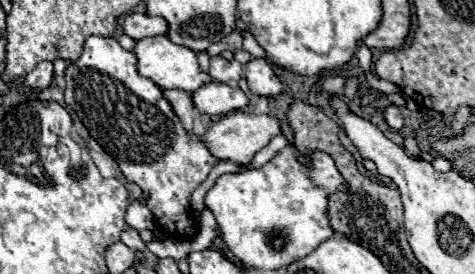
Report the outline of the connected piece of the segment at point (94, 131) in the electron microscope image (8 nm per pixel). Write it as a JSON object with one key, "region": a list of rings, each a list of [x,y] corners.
{"region":[[[90,36],[84,44],[82,56],[76,62],[68,64],[64,78],[66,78],[64,88],[66,104],[78,114],[82,124],[88,128],[90,136],[118,162],[126,180],[138,184],[144,192],[150,194],[146,204],[154,214],[154,218],[158,220],[158,224],[166,228],[176,240],[186,240],[188,236],[194,236],[198,228],[194,228],[194,220],[188,210],[190,194],[200,182],[206,180],[212,166],[216,166],[216,158],[206,150],[202,140],[186,134],[186,130],[174,116],[170,104],[162,98],[162,90],[152,80],[142,78],[138,74],[136,56],[124,50],[116,42],[116,38]]]}

